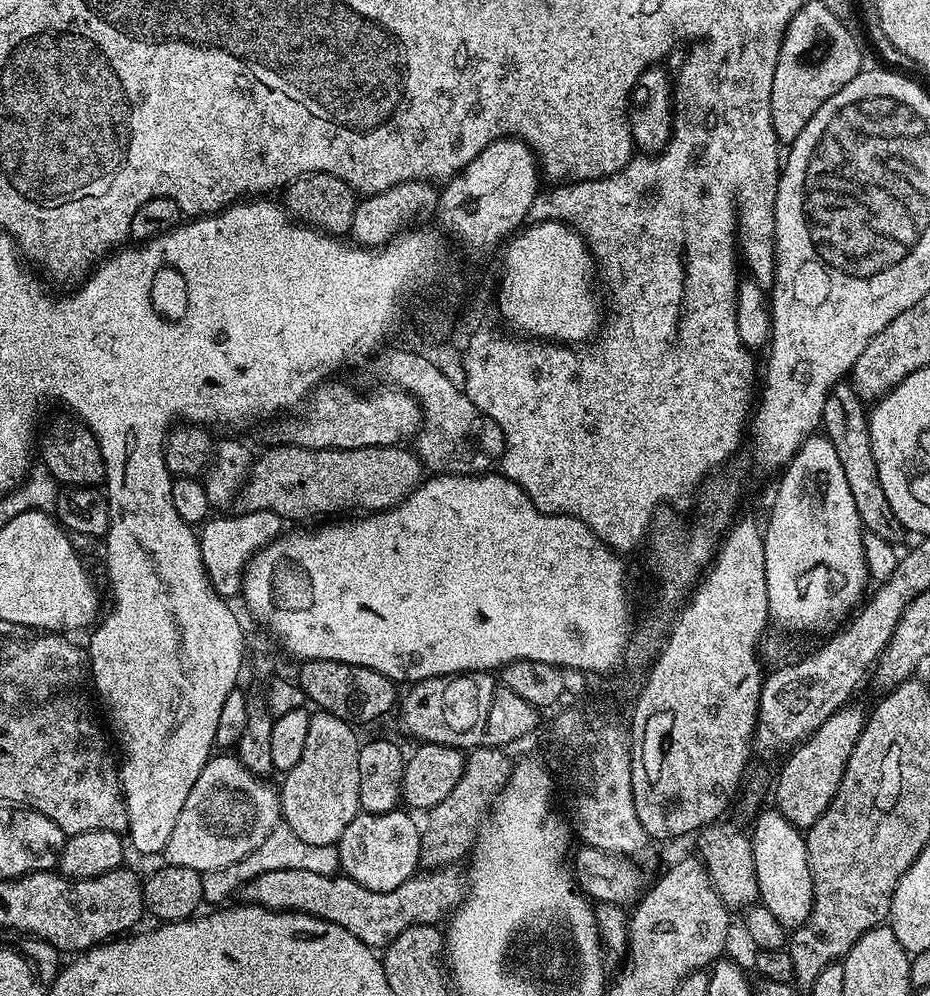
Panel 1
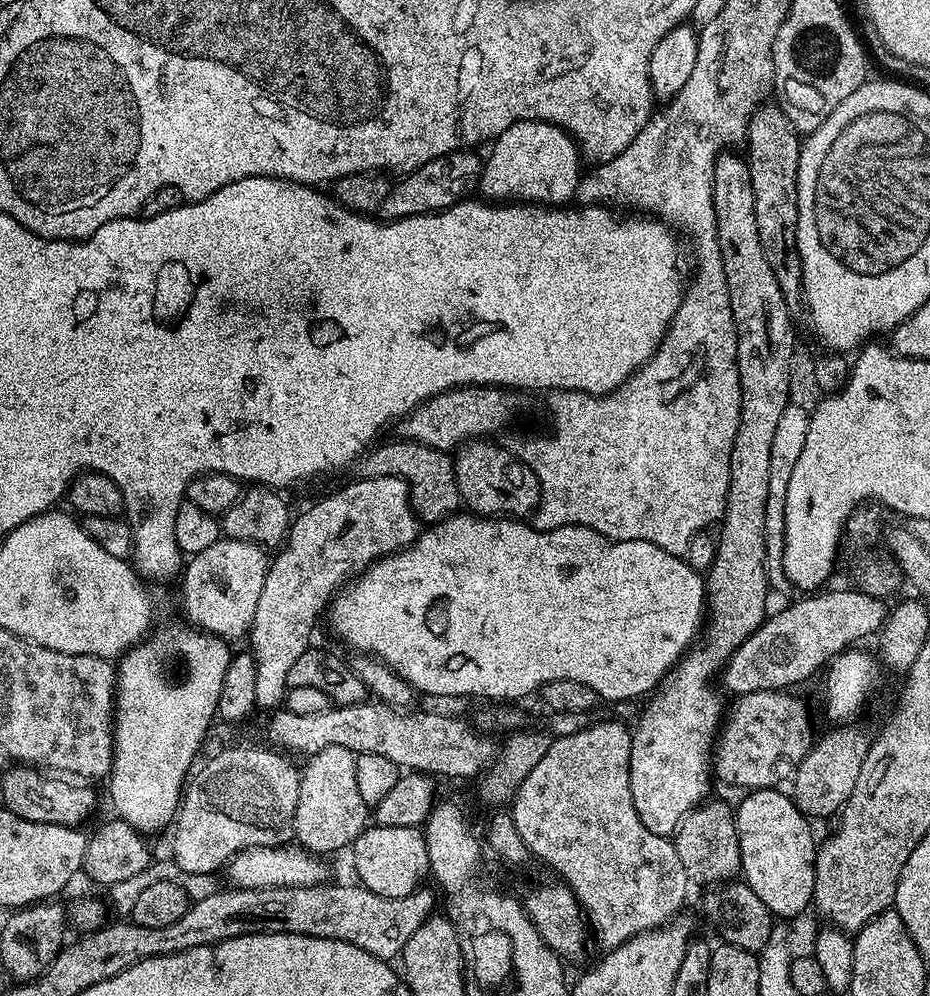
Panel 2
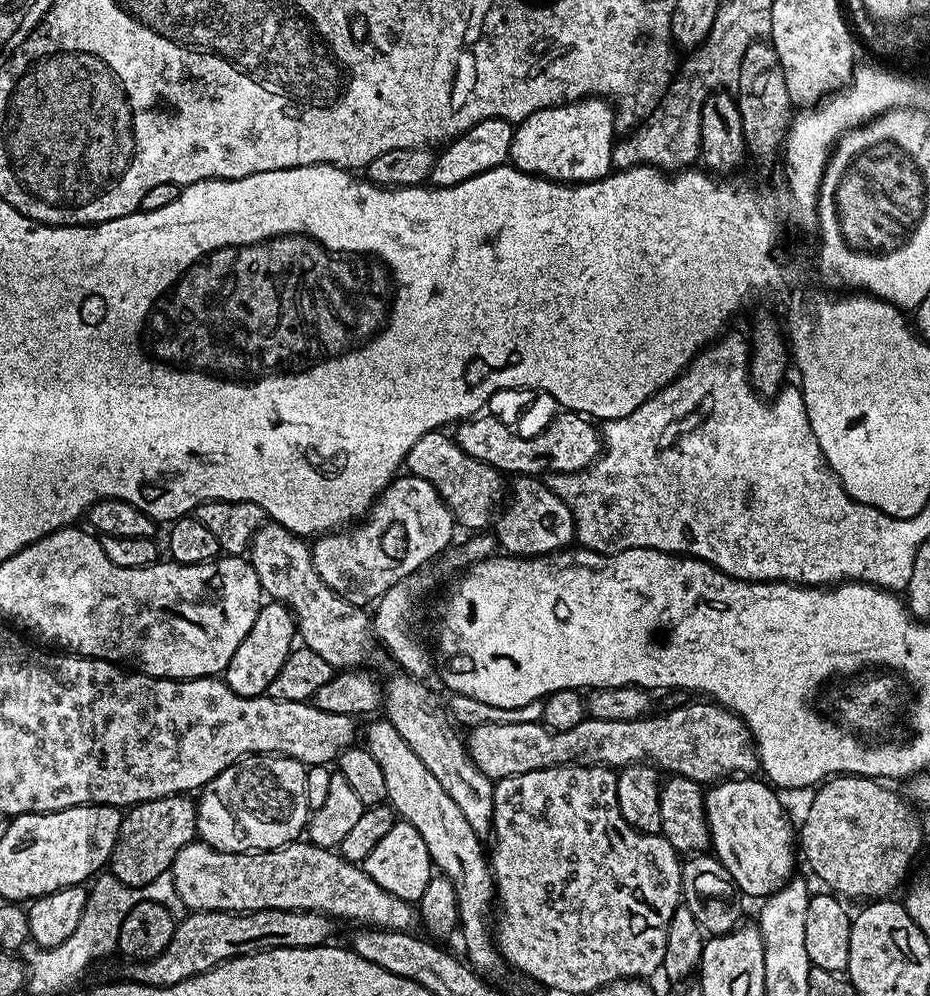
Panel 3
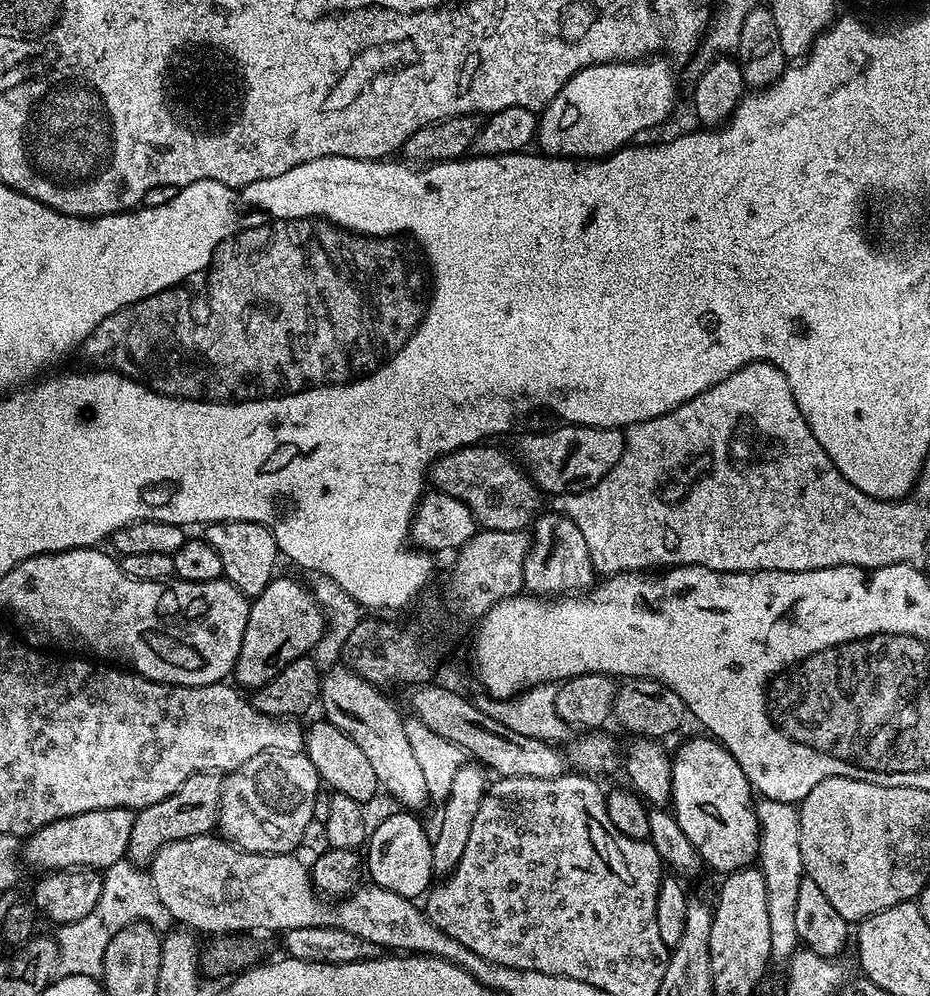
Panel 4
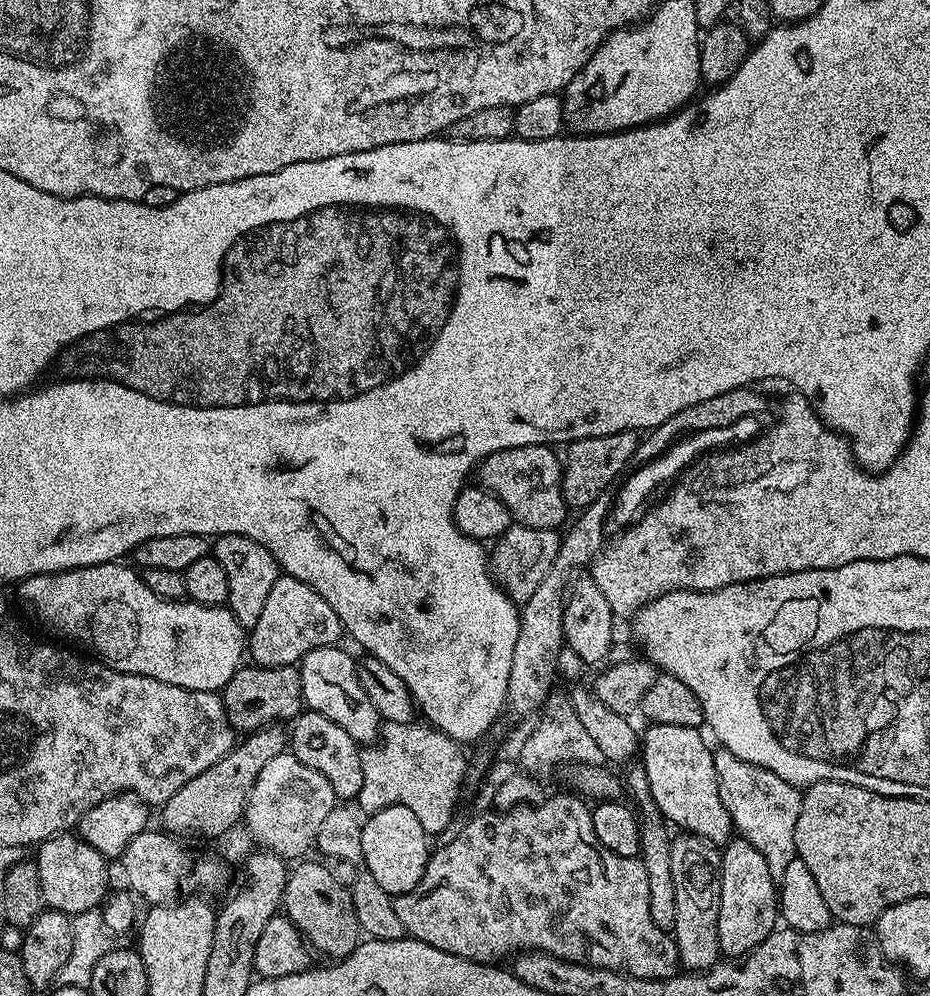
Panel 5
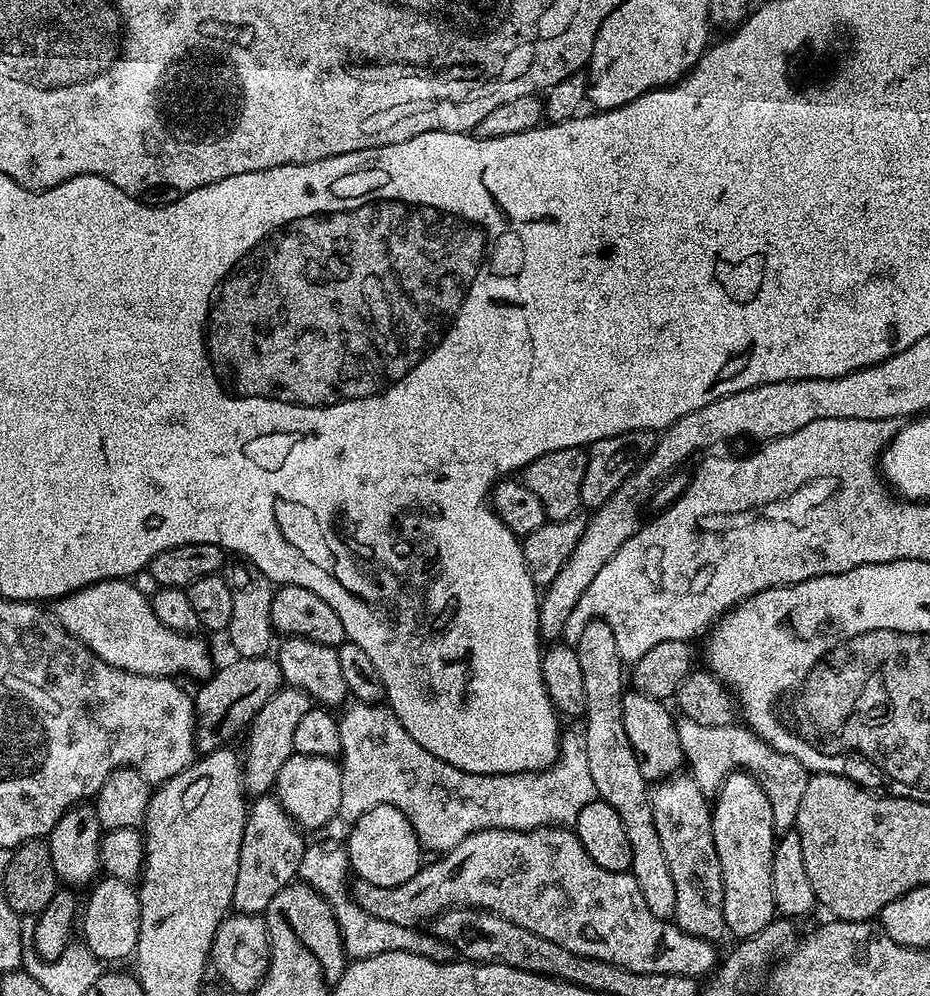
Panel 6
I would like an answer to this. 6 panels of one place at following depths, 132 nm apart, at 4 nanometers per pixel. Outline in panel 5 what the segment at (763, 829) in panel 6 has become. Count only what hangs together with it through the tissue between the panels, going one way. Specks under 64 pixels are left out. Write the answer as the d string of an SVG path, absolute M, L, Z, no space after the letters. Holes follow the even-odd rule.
M733 838L720 853L720 905L718 942L728 958L743 958L753 952L778 928L778 884L772 879L766 858L750 842Z

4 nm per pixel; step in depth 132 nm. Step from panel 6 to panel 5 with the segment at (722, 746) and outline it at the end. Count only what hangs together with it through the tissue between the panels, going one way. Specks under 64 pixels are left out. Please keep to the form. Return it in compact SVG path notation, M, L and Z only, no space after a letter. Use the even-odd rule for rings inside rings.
M727 750L717 751L713 760L718 794L722 798L722 806L726 806L730 814L733 829L739 839L750 842L750 846L766 858L772 879L779 882L786 866L797 859L794 826L798 826L798 810L802 810L801 789L762 766L738 759Z

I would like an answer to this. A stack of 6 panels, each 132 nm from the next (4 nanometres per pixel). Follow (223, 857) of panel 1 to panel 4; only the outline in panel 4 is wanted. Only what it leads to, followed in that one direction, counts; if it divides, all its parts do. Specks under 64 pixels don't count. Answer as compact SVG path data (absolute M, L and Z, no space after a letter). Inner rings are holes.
M303 751L299 752L263 752L254 758L250 758L246 762L242 762L242 766L235 768L233 772L227 773L223 777L220 785L220 819L218 821L218 832L223 839L230 844L235 844L237 848L246 850L247 852L271 852L273 854L288 854L300 844L300 839L304 836L304 831L308 828L308 823L312 820L312 815L316 812L316 795L322 789L322 781L318 770L314 770L314 762L310 762L310 758L304 755Z

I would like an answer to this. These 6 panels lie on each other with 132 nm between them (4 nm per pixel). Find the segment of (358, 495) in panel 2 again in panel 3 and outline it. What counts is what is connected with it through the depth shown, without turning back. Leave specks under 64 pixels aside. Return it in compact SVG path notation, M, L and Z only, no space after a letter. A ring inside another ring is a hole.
M400 474L385 486L363 519L351 529L352 533L337 530L315 537L312 561L322 582L343 600L372 606L402 578L421 571L439 552L447 553L453 543L452 531L457 528L438 490L426 478Z

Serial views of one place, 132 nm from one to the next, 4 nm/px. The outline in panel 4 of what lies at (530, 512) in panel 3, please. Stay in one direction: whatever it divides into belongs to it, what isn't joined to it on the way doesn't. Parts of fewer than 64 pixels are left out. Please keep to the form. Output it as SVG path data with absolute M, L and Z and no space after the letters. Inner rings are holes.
M555 510L536 517L530 528L530 543L524 563L524 586L533 596L555 598L569 594L583 594L597 583L598 573L592 564L586 538L574 526L569 516Z

